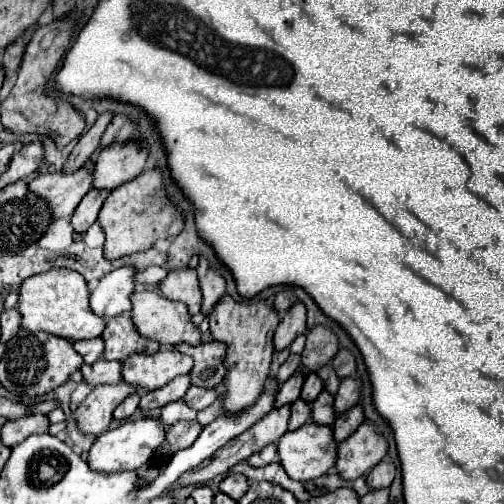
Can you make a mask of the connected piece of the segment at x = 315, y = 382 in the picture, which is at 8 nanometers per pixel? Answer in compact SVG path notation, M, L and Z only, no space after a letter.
M309 373L307 379L305 379L305 383L303 383L303 389L301 389L301 395L299 397L305 403L311 403L321 391L323 391L323 381L319 379L317 373Z

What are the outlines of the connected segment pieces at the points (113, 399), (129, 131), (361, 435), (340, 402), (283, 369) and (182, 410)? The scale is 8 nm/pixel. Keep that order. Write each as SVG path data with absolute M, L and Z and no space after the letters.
M127 383L95 387L75 411L75 421L77 421L79 431L85 435L95 435L95 437L103 435L109 429L115 407L133 389L137 387L131 387Z
M115 115L115 117L111 119L111 123L107 125L107 129L105 129L103 137L101 137L99 147L105 149L105 147L109 147L109 145L113 145L113 143L129 141L131 135L133 135L133 131L135 131L135 123L133 123L127 115Z
M363 423L349 439L339 443L335 469L341 479L353 481L367 475L387 455L387 441L371 423Z
M347 377L347 379L341 381L339 393L335 395L335 403L333 403L333 409L335 409L337 415L357 405L359 389L361 389L361 383L357 379L353 379L353 377Z
M289 355L289 359L279 367L279 371L275 373L275 381L277 383L283 383L283 381L287 381L293 373L295 373L295 369L299 367L299 363L301 363L301 355Z
M173 401L173 403L169 403L169 405L165 405L161 409L159 419L161 419L161 423L165 427L171 427L173 423L183 421L183 419L187 419L187 421L189 419L195 419L195 415L197 415L197 411L191 409L191 407L187 407L183 401Z

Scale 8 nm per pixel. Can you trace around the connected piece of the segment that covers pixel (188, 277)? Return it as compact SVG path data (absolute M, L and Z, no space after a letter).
M195 269L169 271L169 275L159 283L159 291L171 301L185 303L191 315L197 315L201 309L201 289Z

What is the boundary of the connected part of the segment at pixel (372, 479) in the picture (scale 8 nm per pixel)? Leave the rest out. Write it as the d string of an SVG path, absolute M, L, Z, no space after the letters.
M381 461L381 463L367 475L367 487L369 487L369 489L389 487L391 481L393 481L393 477L395 477L395 467L393 467L393 463Z

